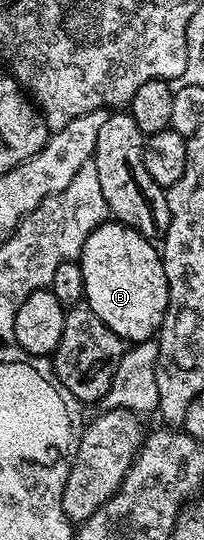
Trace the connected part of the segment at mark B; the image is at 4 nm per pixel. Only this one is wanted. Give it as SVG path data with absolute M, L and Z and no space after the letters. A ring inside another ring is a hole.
M105 220L101 226L95 226L90 232L78 259L84 277L84 302L118 337L132 344L144 342L159 331L168 307L164 260L161 251L152 246L155 245L149 239L143 238L123 222Z

